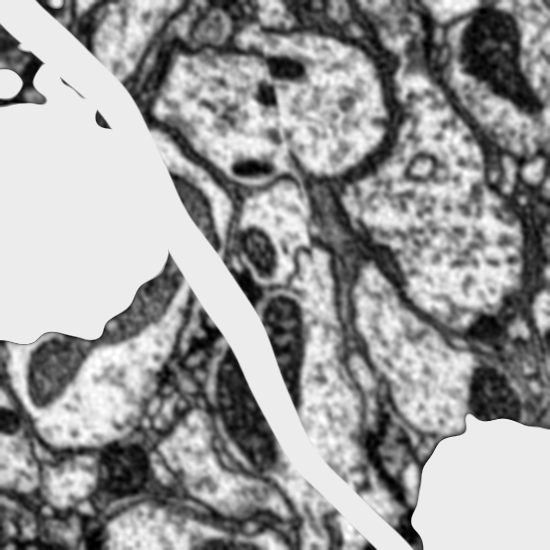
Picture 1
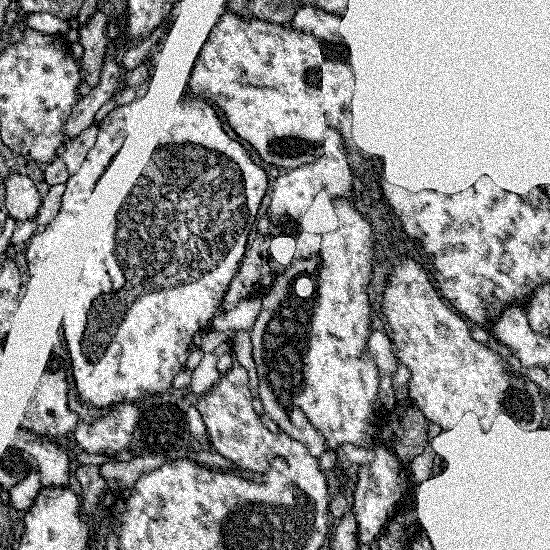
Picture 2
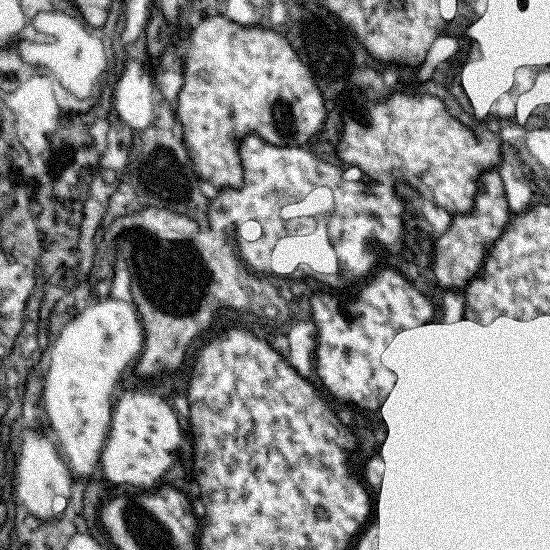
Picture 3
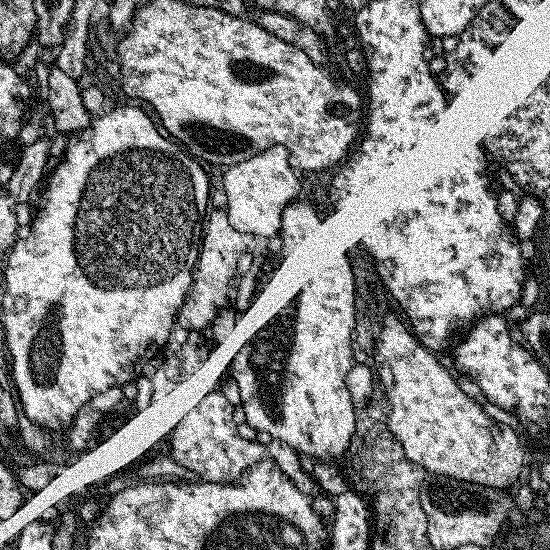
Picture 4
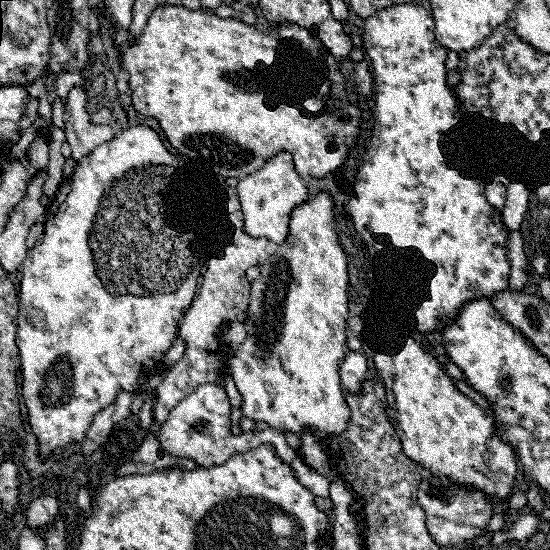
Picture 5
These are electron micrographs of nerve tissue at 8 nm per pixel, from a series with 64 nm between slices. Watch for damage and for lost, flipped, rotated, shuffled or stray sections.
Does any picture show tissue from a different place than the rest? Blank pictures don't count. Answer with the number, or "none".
3

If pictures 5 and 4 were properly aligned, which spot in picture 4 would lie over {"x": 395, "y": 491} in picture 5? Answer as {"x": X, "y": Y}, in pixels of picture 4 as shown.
{"x": 398, "y": 495}

